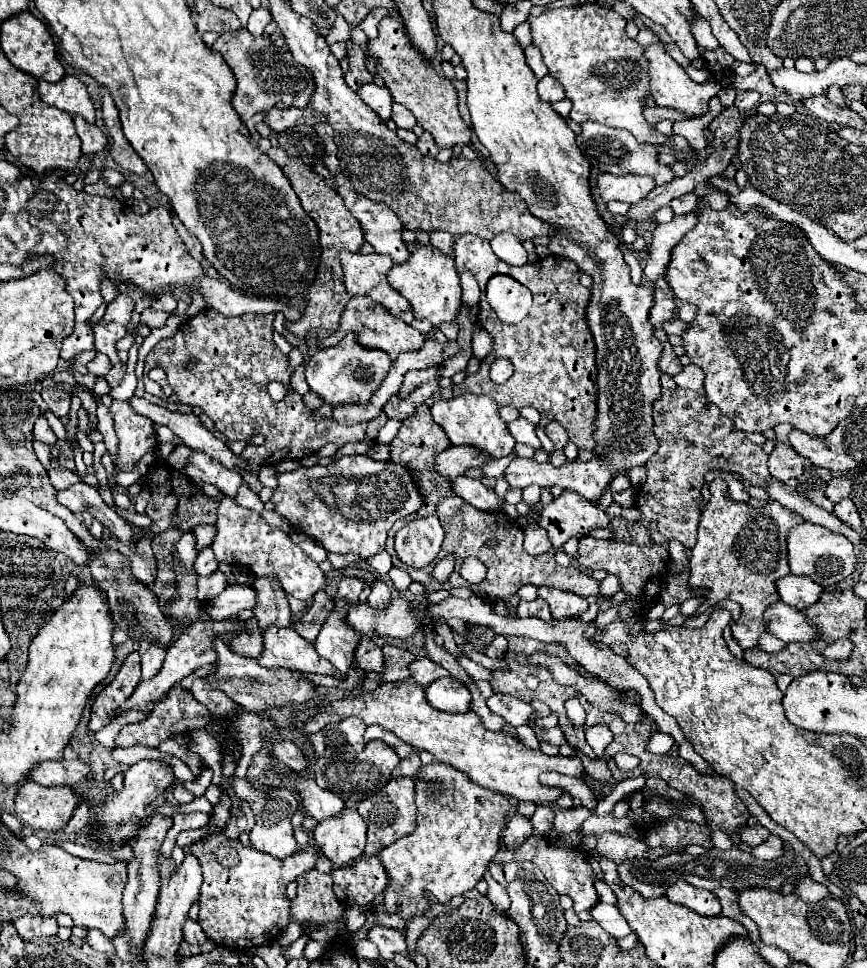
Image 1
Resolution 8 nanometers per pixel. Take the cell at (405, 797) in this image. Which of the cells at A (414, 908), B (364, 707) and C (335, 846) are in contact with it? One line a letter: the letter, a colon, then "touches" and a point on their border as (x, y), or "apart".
A: touches (415, 820)
B: apart
C: touches (366, 826)

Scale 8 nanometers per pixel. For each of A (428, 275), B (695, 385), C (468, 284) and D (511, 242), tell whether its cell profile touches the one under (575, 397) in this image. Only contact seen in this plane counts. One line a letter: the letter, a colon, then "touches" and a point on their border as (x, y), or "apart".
A: touches (455, 265)
B: apart
C: touches (475, 279)
D: touches (494, 251)

